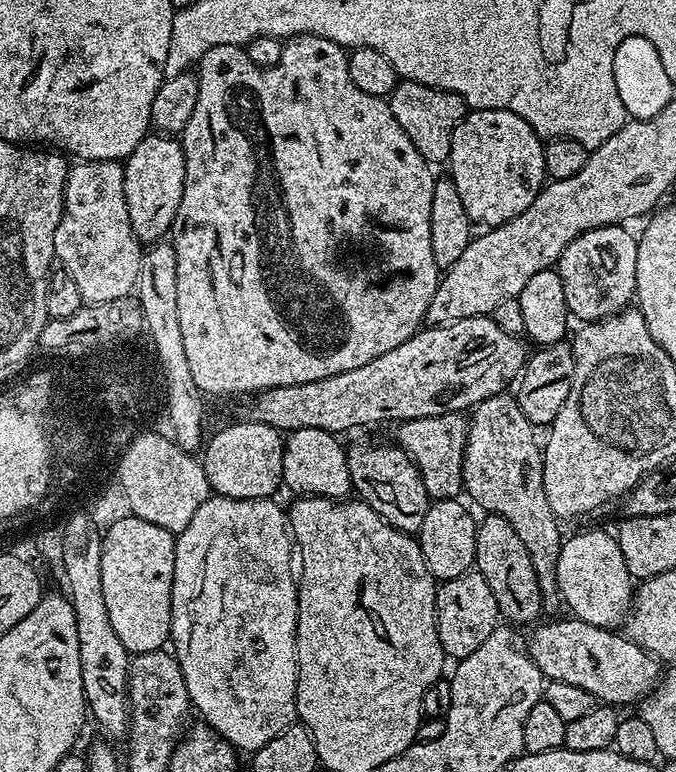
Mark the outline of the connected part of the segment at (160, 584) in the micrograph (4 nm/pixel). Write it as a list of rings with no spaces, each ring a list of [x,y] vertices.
[[[128,515],[102,532],[102,594],[110,613],[110,626],[129,654],[153,652],[164,648],[172,634],[172,583],[174,582],[174,550],[176,536],[152,522]]]

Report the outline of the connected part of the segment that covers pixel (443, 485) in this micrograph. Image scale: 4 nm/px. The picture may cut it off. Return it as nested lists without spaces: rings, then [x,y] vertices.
[[[451,412],[430,418],[406,420],[395,425],[395,443],[404,449],[422,474],[429,497],[433,501],[455,500],[464,487],[464,451],[468,437],[469,417],[462,412]]]

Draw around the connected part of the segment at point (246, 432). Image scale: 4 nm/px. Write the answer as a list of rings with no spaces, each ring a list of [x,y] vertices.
[[[245,419],[243,423],[226,425],[221,432],[214,433],[212,437],[209,435],[203,445],[202,463],[211,491],[218,496],[239,500],[262,500],[275,497],[276,487],[279,489],[284,479],[282,454],[285,437],[277,428],[271,428],[269,424],[257,424],[256,421],[249,419]]]

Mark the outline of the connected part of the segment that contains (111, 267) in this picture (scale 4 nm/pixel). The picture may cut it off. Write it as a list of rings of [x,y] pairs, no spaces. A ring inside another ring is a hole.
[[[81,160],[73,163],[68,170],[66,186],[64,187],[64,213],[58,222],[58,230],[54,230],[54,246],[56,247],[56,260],[63,271],[74,278],[78,286],[78,294],[82,294],[85,304],[101,304],[102,302],[114,302],[123,296],[132,296],[139,282],[140,260],[142,245],[140,239],[134,234],[130,226],[130,210],[126,210],[126,190],[124,189],[124,165],[119,160]]]

